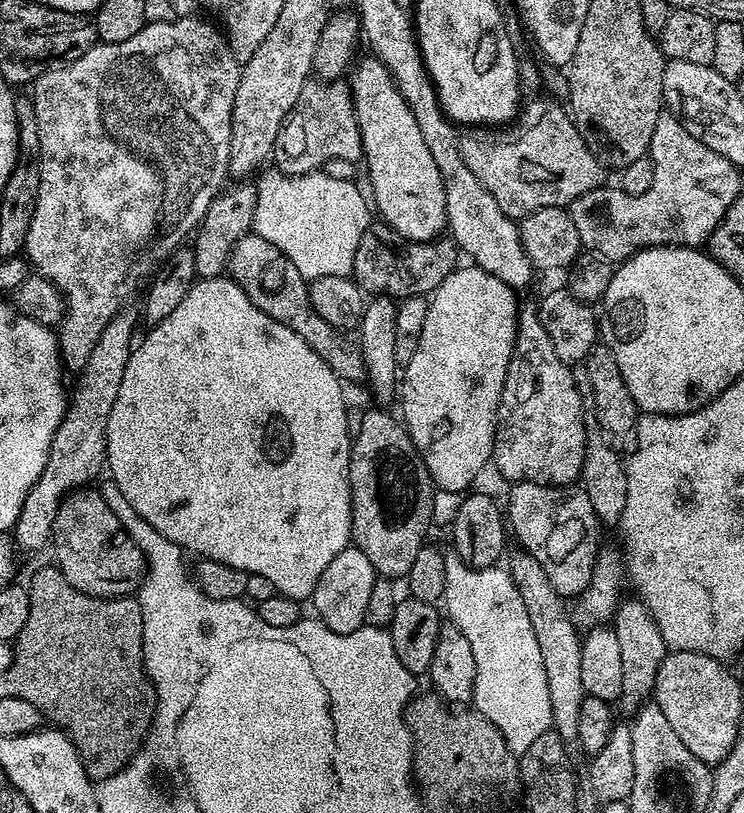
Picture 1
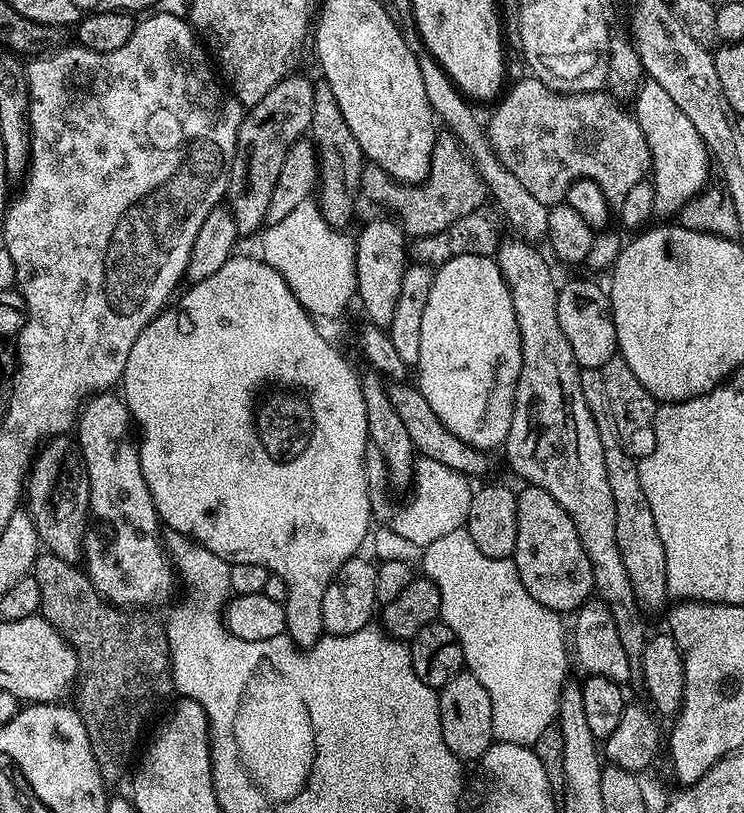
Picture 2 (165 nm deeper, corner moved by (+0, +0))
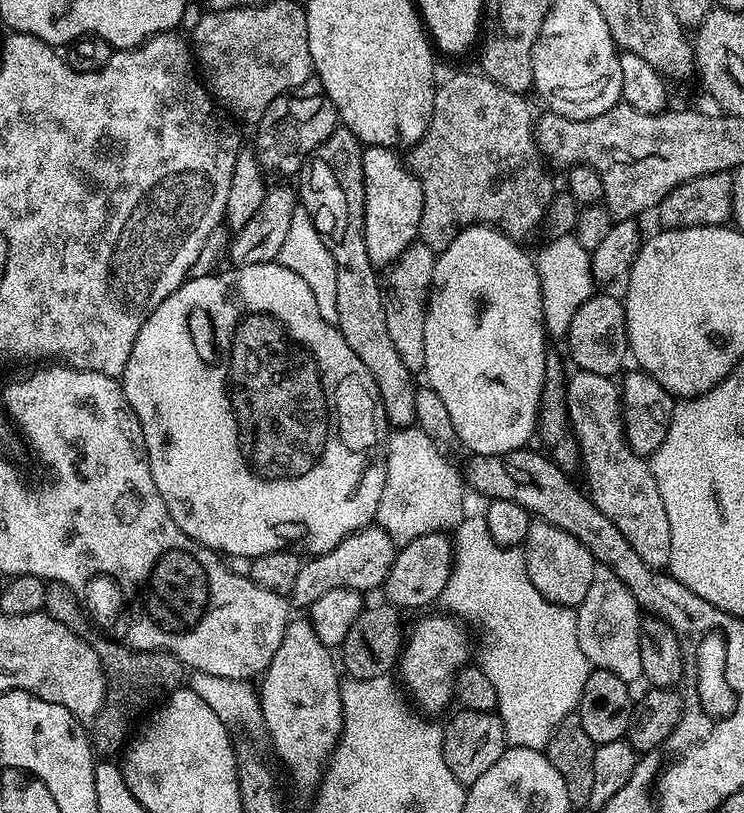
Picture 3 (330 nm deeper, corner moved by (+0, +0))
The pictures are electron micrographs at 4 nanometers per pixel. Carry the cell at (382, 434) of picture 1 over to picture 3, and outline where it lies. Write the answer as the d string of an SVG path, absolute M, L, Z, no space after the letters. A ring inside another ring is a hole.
M338 126L308 156L308 161L298 173L298 200L310 214L314 230L326 242L330 258L334 258L334 270L338 273L338 322L346 346L358 354L362 366L370 370L378 386L379 400L393 429L410 428L416 423L415 394L418 387L414 374L406 370L398 350L386 330L386 310L384 309L385 293L382 291L382 280L378 270L366 254L366 234L364 233L364 171L362 158L364 148L360 139L349 128Z

